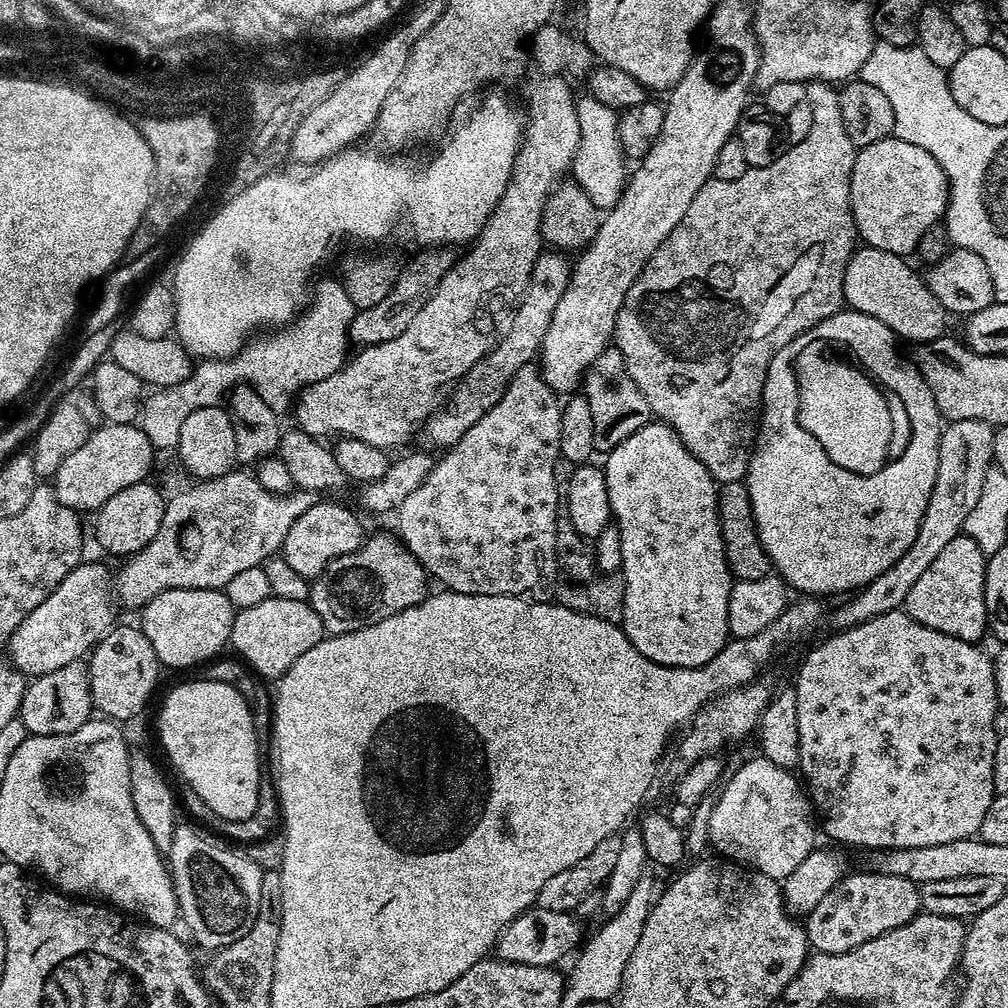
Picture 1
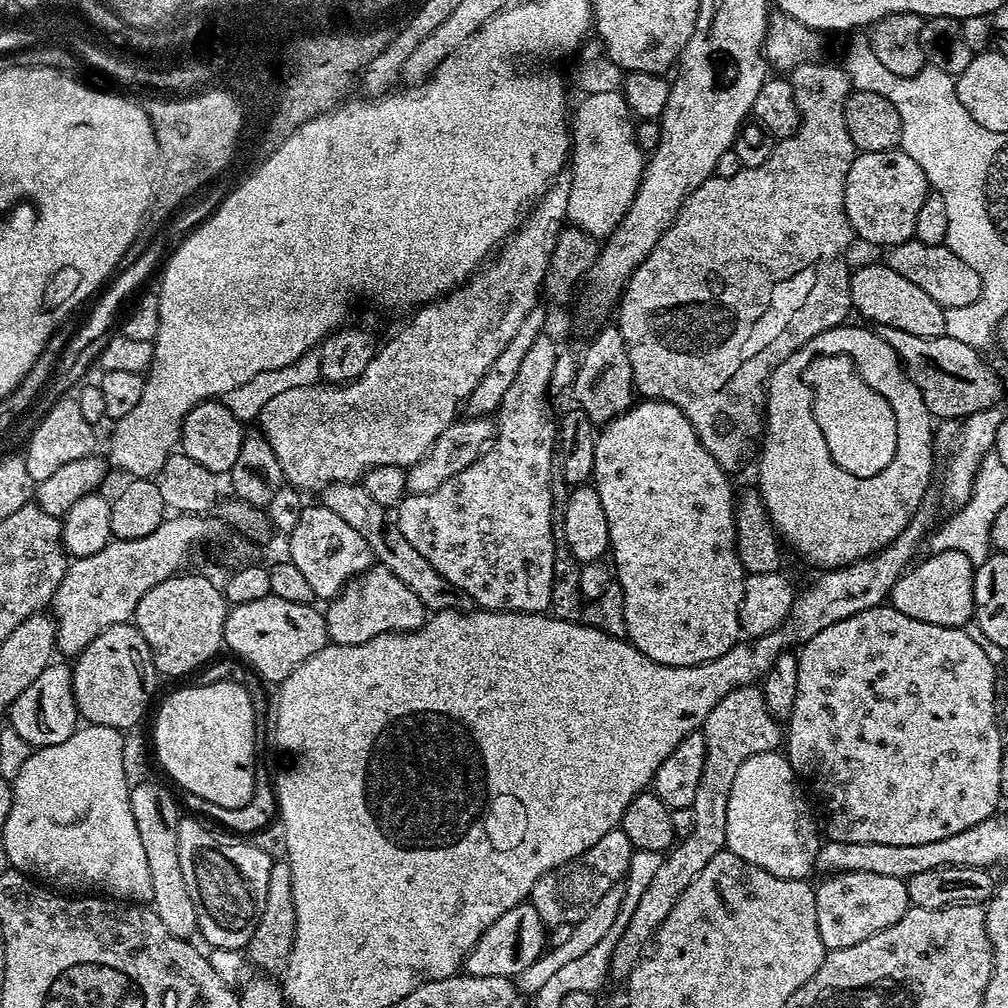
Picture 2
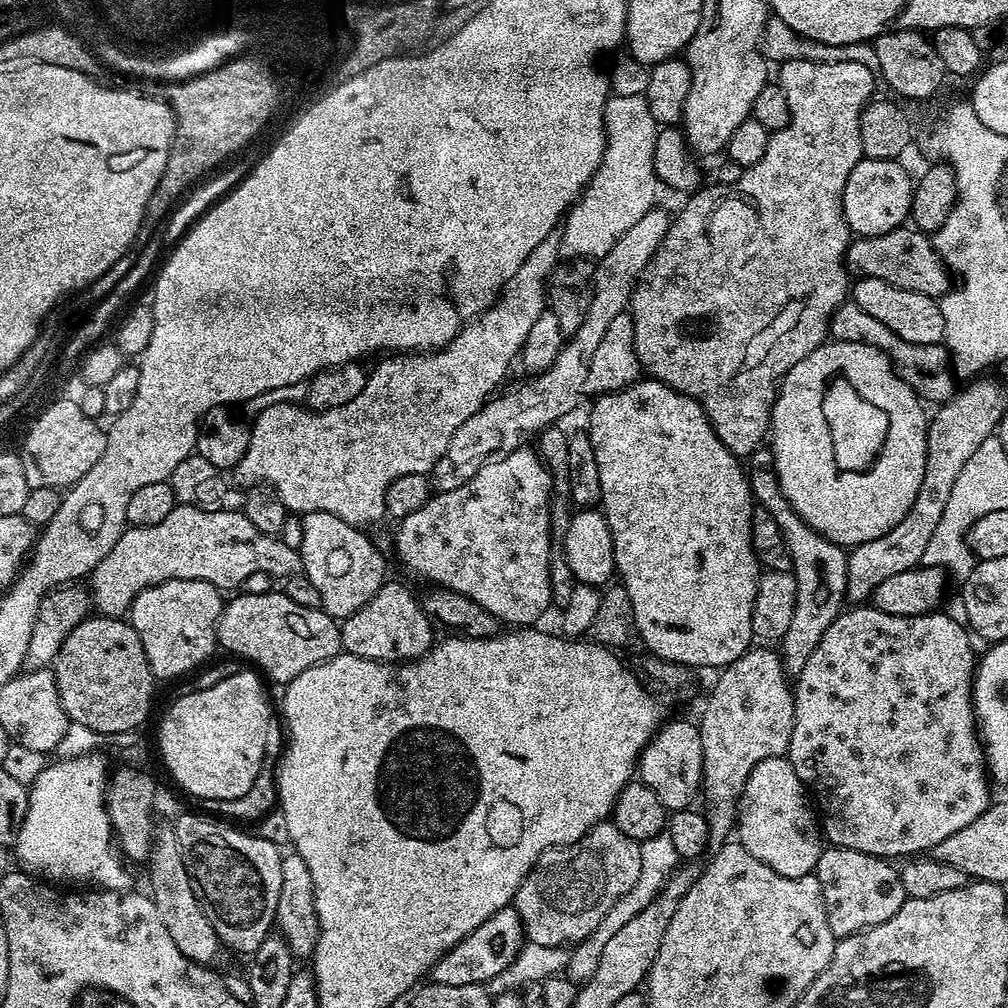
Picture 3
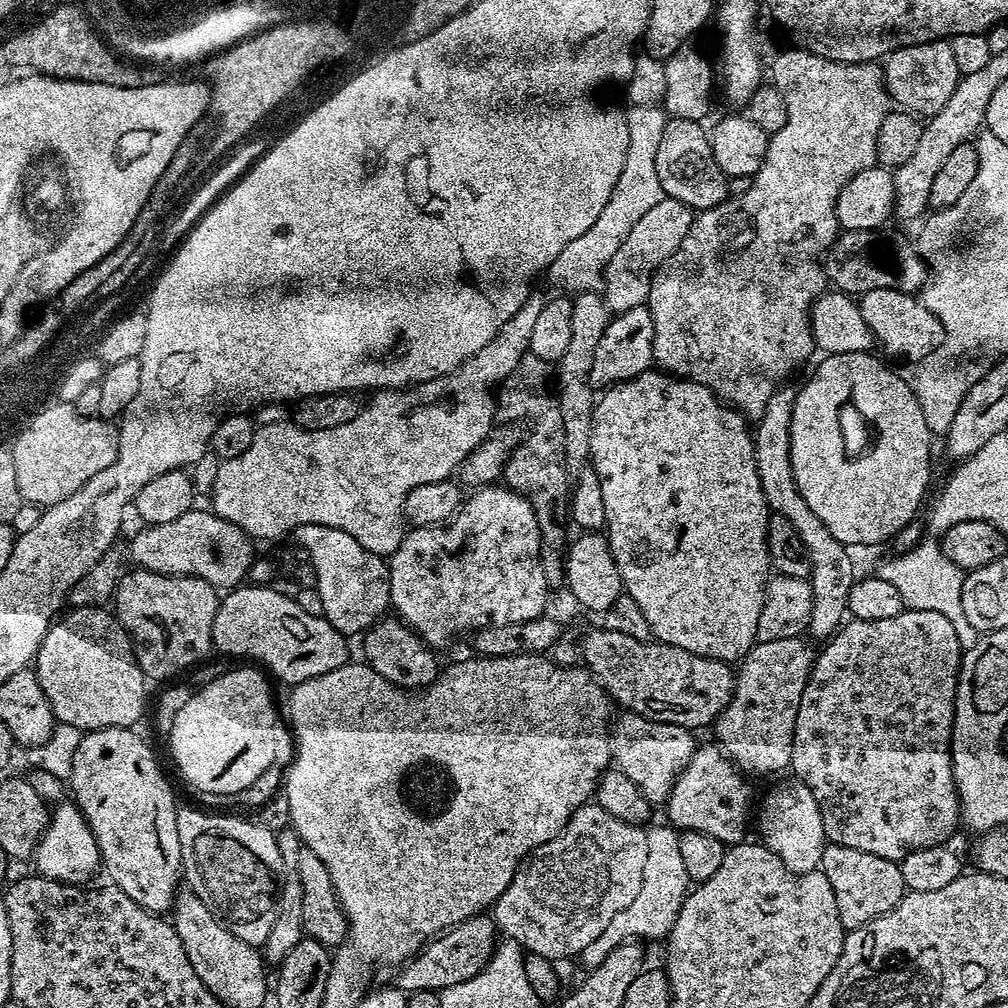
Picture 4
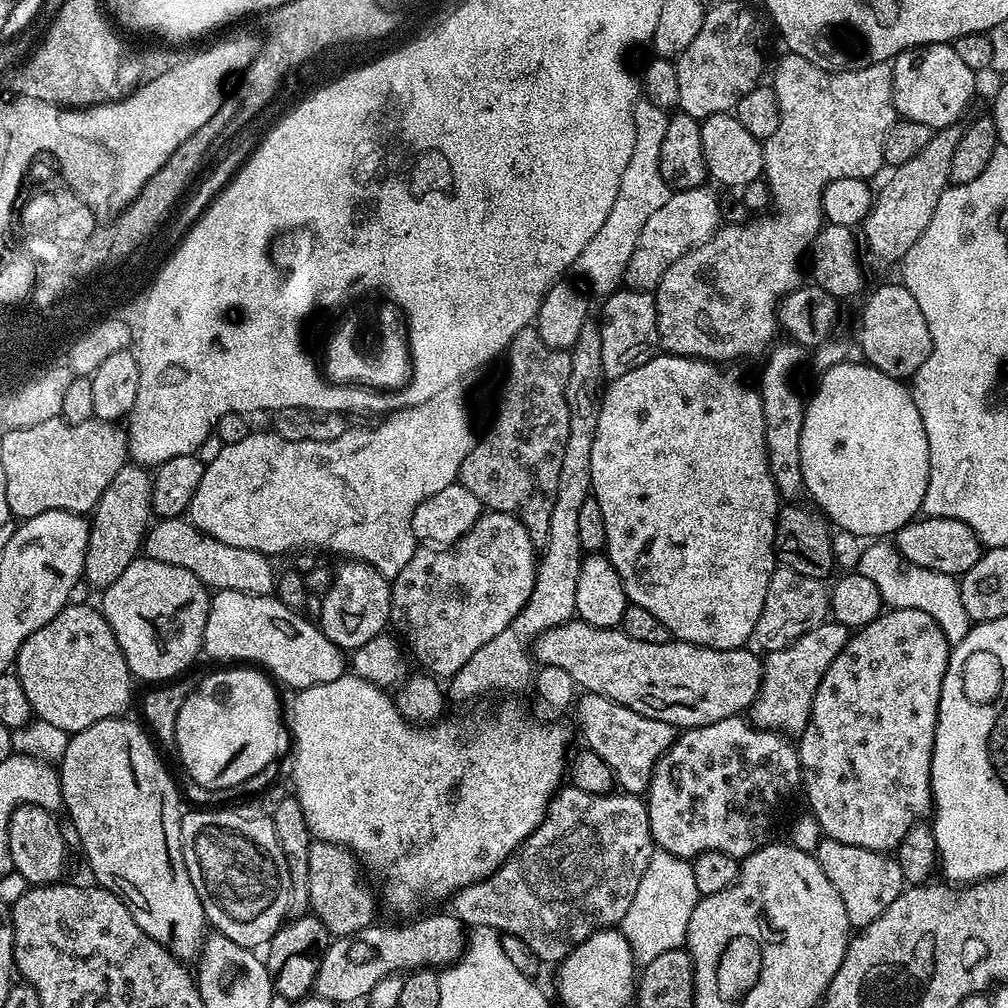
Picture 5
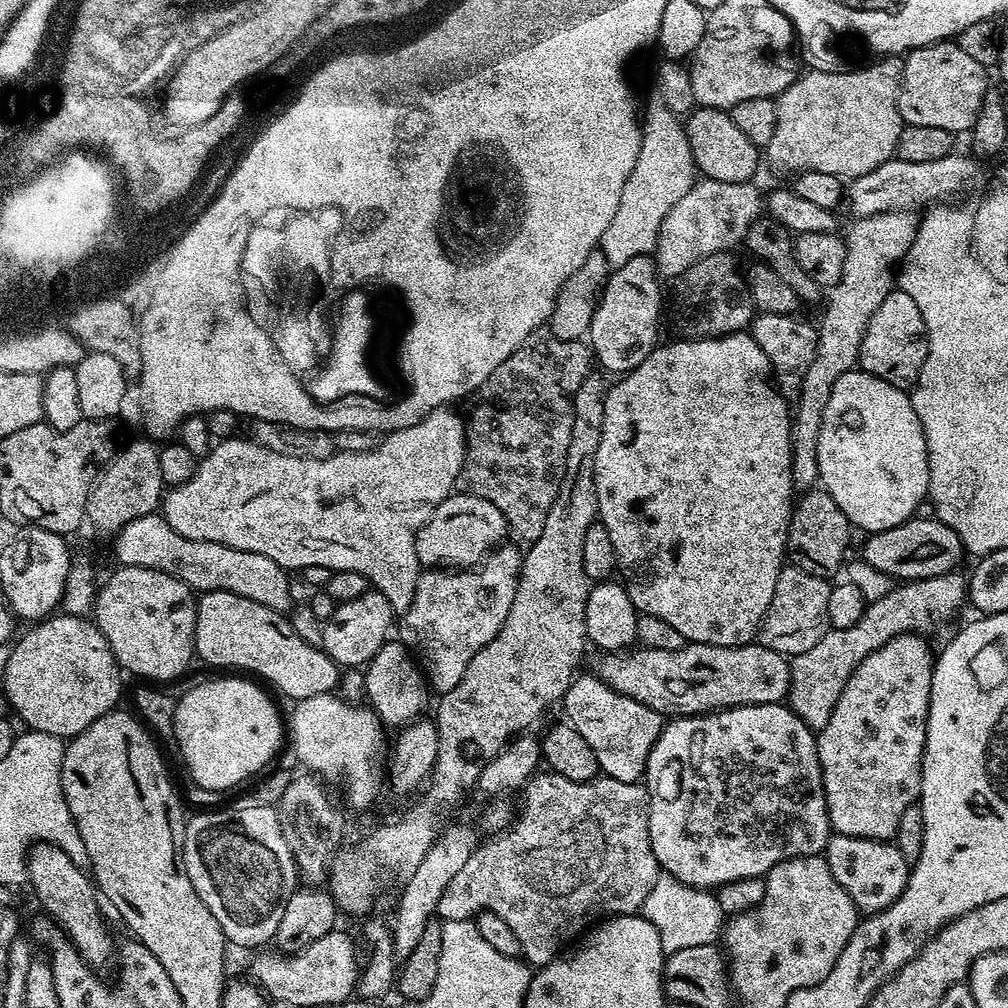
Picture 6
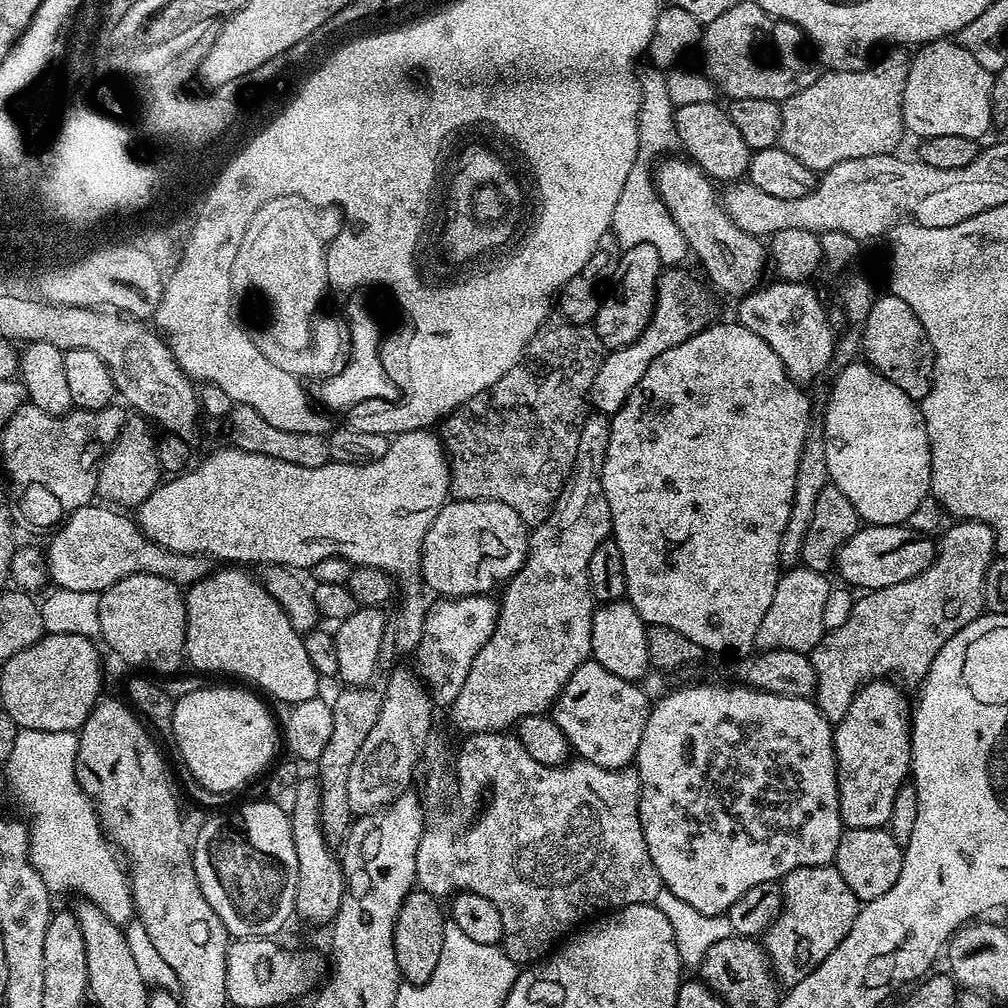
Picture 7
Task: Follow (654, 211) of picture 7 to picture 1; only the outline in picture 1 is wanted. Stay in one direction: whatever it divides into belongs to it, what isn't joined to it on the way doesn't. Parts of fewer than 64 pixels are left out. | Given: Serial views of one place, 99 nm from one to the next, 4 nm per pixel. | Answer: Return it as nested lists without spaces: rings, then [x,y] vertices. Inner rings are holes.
[[[585,94],[584,97],[581,95],[577,99],[576,117],[580,141],[571,171],[576,174],[575,183],[580,185],[580,189],[590,198],[592,207],[597,210],[607,210],[615,206],[626,183],[626,171],[624,172],[626,157],[618,138],[617,115],[617,109],[598,102],[591,94]]]

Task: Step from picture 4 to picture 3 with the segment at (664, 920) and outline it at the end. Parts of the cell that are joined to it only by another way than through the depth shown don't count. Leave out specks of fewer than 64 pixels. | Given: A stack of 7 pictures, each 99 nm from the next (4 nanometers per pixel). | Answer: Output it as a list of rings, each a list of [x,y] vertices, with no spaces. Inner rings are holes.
[[[661,834],[649,840],[641,840],[640,849],[642,850],[642,870],[638,873],[638,882],[634,882],[634,886],[630,886],[630,890],[626,890],[626,894],[622,894],[622,898],[618,898],[618,902],[614,902],[614,906],[610,906],[610,914],[606,914],[606,918],[602,918],[598,930],[594,930],[594,934],[590,934],[575,945],[569,951],[572,952],[569,956],[567,953],[566,975],[569,980],[583,982],[590,978],[590,974],[594,974],[594,969],[597,968],[598,961],[602,958],[602,949],[606,947],[608,939],[613,934],[618,934],[618,930],[622,930],[622,926],[626,926],[626,922],[630,922],[630,918],[634,918],[634,914],[638,914],[646,906],[650,906],[650,902],[664,889],[664,883],[670,878],[670,874],[681,863],[678,850],[674,850],[667,834]]]

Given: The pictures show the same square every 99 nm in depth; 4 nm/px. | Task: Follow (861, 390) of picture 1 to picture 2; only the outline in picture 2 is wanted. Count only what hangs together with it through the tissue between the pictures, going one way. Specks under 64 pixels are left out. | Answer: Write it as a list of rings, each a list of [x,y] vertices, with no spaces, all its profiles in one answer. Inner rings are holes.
[[[812,352],[812,356],[808,356],[808,364],[800,368],[800,384],[808,388],[808,408],[812,408],[812,424],[816,424],[820,440],[824,440],[824,452],[828,452],[828,460],[832,460],[832,468],[840,468],[840,472],[844,472],[844,476],[852,476],[852,480],[876,480],[876,476],[884,475],[888,468],[892,468],[892,464],[896,464],[896,452],[900,452],[900,448],[896,450],[894,438],[894,434],[900,434],[900,416],[896,416],[896,404],[892,404],[892,400],[888,400],[888,396],[884,396],[884,392],[880,392],[880,388],[876,388],[874,382],[868,380],[868,376],[864,376],[864,372],[868,372],[868,368],[860,368],[852,352]]]

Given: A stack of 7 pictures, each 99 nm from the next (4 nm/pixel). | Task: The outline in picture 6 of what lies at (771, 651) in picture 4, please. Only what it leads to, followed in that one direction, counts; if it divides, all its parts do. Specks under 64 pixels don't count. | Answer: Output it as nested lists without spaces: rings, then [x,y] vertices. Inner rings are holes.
[[[957,570],[941,576],[931,576],[925,580],[909,580],[901,583],[899,586],[893,587],[892,591],[886,594],[884,598],[869,603],[865,607],[862,618],[858,622],[854,622],[854,626],[849,628],[829,627],[828,632],[822,634],[822,638],[818,638],[818,642],[814,642],[814,646],[810,646],[810,650],[791,657],[792,677],[790,678],[790,690],[786,697],[788,707],[792,709],[794,714],[798,714],[798,718],[805,720],[809,728],[813,730],[824,728],[826,722],[830,720],[830,714],[834,710],[850,674],[859,666],[862,658],[866,658],[866,654],[878,650],[878,646],[890,642],[890,638],[894,638],[903,632],[928,634],[928,631],[935,624],[946,623],[963,604],[966,604],[968,581],[965,573],[962,573],[963,571]]]

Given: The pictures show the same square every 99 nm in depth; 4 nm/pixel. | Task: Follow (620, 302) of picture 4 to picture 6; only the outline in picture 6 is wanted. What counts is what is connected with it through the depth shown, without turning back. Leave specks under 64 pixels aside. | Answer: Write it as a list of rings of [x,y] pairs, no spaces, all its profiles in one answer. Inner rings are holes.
[[[697,179],[692,188],[670,206],[670,214],[666,214],[662,222],[654,253],[657,273],[661,277],[679,278],[694,262],[715,252],[728,252],[735,244],[743,245],[747,232],[766,208],[765,197],[762,194],[760,197],[754,185]]]

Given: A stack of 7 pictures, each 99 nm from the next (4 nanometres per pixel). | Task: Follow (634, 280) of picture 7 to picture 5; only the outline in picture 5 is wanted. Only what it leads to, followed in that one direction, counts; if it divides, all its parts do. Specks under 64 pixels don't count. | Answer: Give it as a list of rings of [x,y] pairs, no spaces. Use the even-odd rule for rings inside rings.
[[[624,286],[607,297],[607,299],[603,301],[603,304],[604,320],[602,319],[602,323],[600,324],[600,333],[602,334],[602,370],[604,371],[604,376],[607,377],[609,381],[613,381],[618,379],[622,374],[630,374],[630,370],[638,370],[638,366],[642,366],[642,362],[650,362],[650,358],[657,355],[658,349],[660,348],[660,339],[658,338],[658,330],[656,329],[656,297],[651,291]]]

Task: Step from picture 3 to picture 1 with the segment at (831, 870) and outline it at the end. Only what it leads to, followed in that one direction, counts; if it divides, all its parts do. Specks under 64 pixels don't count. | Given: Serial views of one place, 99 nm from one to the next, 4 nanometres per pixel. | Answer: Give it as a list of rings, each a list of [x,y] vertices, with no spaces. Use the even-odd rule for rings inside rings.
[[[865,870],[845,875],[814,906],[814,910],[806,917],[806,931],[809,945],[815,951],[826,954],[842,954],[862,946],[862,942],[870,942],[890,930],[898,930],[919,916],[920,889],[912,880],[901,876],[887,876],[881,872]]]

